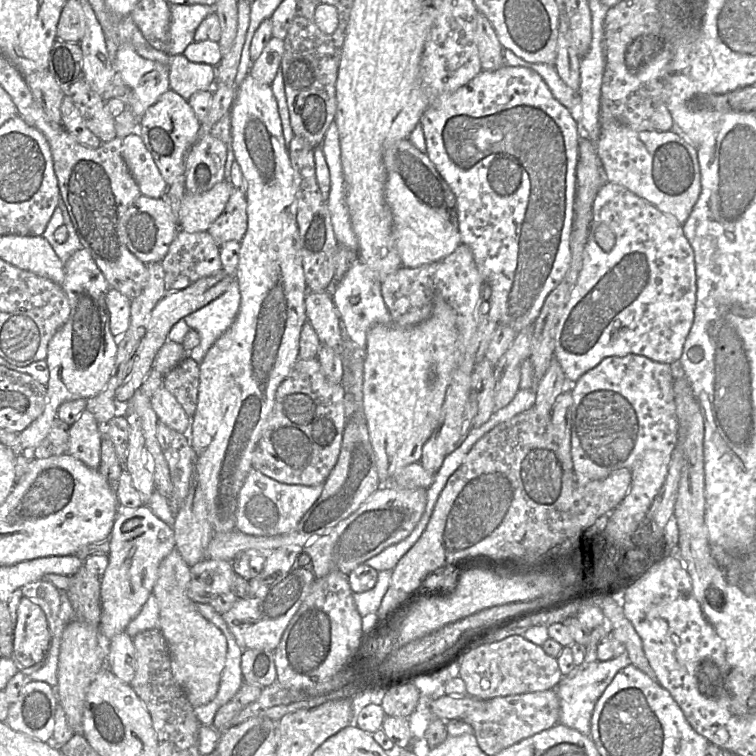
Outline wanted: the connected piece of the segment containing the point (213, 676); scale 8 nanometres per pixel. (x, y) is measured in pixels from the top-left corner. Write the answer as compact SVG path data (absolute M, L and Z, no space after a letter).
M175 548L160 563L153 594L159 606L159 630L169 648L172 675L191 705L197 708L217 695L228 648L224 634L199 613L188 597L190 579L190 567Z

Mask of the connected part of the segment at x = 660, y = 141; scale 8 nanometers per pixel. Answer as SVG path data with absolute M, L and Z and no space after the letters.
M600 111L600 137L596 148L607 181L626 188L660 212L674 217L681 225L687 221L701 193L701 173L695 147L684 135L671 131L634 130L615 118L603 118Z

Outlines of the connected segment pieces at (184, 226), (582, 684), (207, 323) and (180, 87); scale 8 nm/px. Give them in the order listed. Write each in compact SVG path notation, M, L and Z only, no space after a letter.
M225 179L202 194L185 193L179 211L179 230L190 233L207 231L222 213L233 189L229 179Z
M627 652L619 657L608 661L596 661L587 667L576 668L576 671L565 676L556 687L556 692L560 701L560 713L558 722L572 729L577 730L583 735L590 736L591 716L596 702L601 697L605 689L612 682L616 674L630 665Z
M235 278L223 294L184 318L200 337L199 345L188 353L199 365L215 341L233 324L239 307L240 291Z
M184 54L171 56L169 65L170 89L187 101L196 92L214 87L216 69L206 63L189 61Z

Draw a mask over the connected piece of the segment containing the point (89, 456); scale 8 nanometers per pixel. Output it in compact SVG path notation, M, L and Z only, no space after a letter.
M87 409L69 427L67 453L91 469L100 466L101 433L94 415Z

